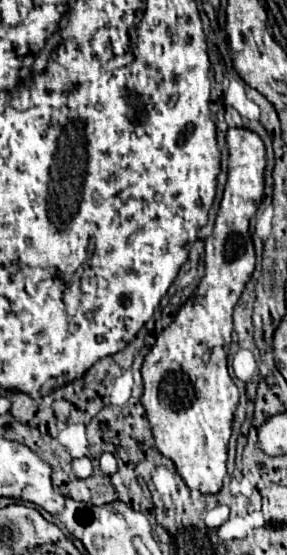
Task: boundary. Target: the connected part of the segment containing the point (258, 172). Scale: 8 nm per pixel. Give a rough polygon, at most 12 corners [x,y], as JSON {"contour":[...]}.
{"contour":[[229,128],[205,276],[145,356],[157,450],[215,494],[239,390],[233,310],[255,268],[265,146]]}

